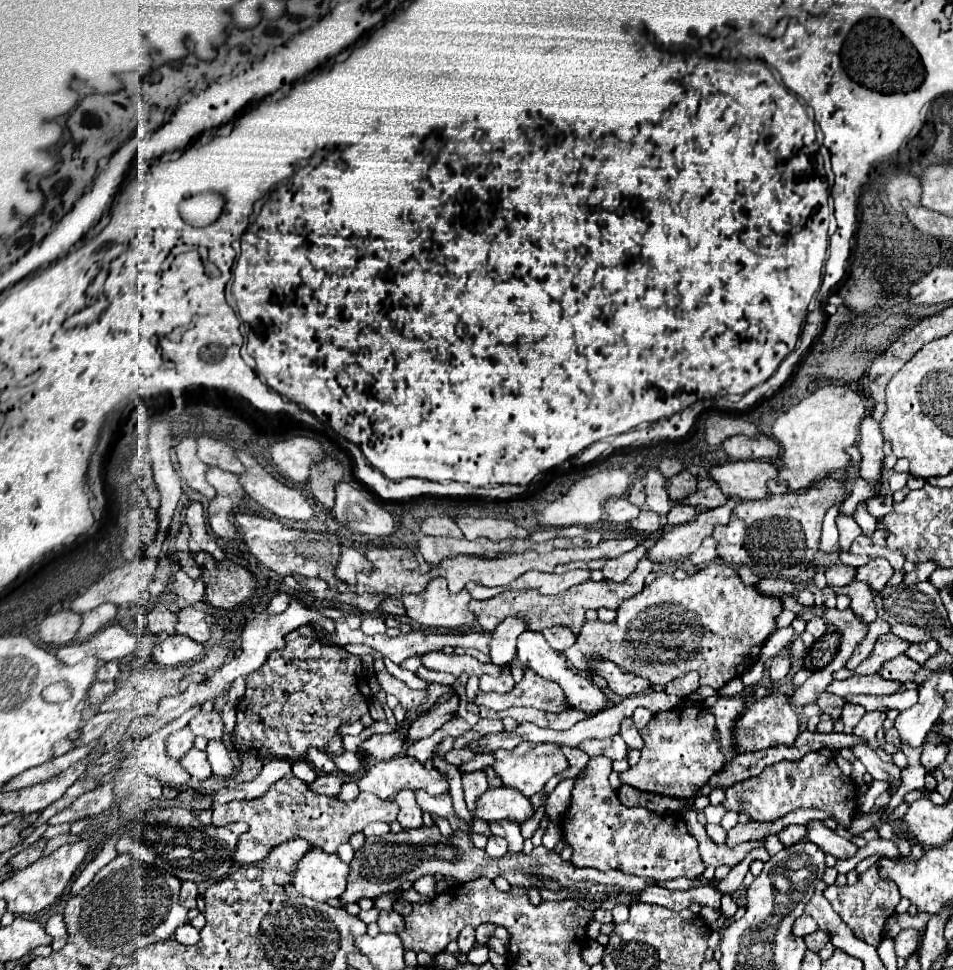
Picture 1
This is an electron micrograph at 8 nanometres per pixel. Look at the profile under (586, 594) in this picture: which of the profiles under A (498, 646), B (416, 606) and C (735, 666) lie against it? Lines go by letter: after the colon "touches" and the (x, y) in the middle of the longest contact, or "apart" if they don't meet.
A: touches (513, 616)
B: touches (472, 612)
C: touches (631, 597)

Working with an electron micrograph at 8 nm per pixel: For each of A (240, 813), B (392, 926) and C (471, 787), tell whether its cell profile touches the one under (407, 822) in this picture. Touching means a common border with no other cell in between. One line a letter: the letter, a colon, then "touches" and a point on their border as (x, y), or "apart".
A: touches (398, 807)
B: apart
C: apart

